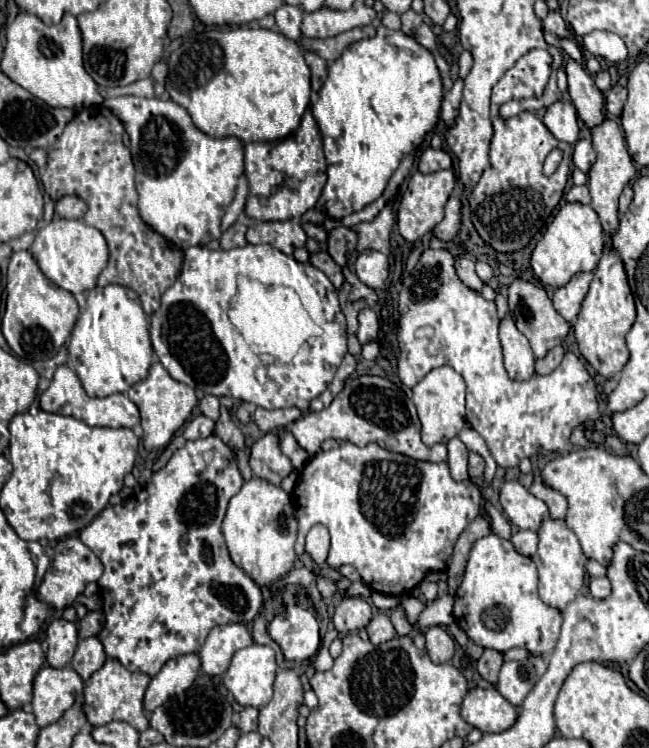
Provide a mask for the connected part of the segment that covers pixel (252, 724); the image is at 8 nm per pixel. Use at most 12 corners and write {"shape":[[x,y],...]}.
{"shape":[[243,708],[237,728],[241,732],[257,730],[257,708]]}

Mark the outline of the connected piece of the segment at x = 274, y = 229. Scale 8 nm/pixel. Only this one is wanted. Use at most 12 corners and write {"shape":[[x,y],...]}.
{"shape":[[299,220],[255,222],[249,244],[271,244],[283,254],[303,248]]}

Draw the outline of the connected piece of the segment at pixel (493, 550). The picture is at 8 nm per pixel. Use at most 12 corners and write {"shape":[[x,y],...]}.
{"shape":[[487,534],[471,548],[455,622],[479,646],[547,658],[561,612],[535,562]]}

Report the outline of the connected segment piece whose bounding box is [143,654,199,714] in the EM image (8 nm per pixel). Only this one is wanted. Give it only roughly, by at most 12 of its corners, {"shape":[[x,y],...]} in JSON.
{"shape":[[197,654],[171,658],[151,678],[143,708],[153,712],[199,674]]}

